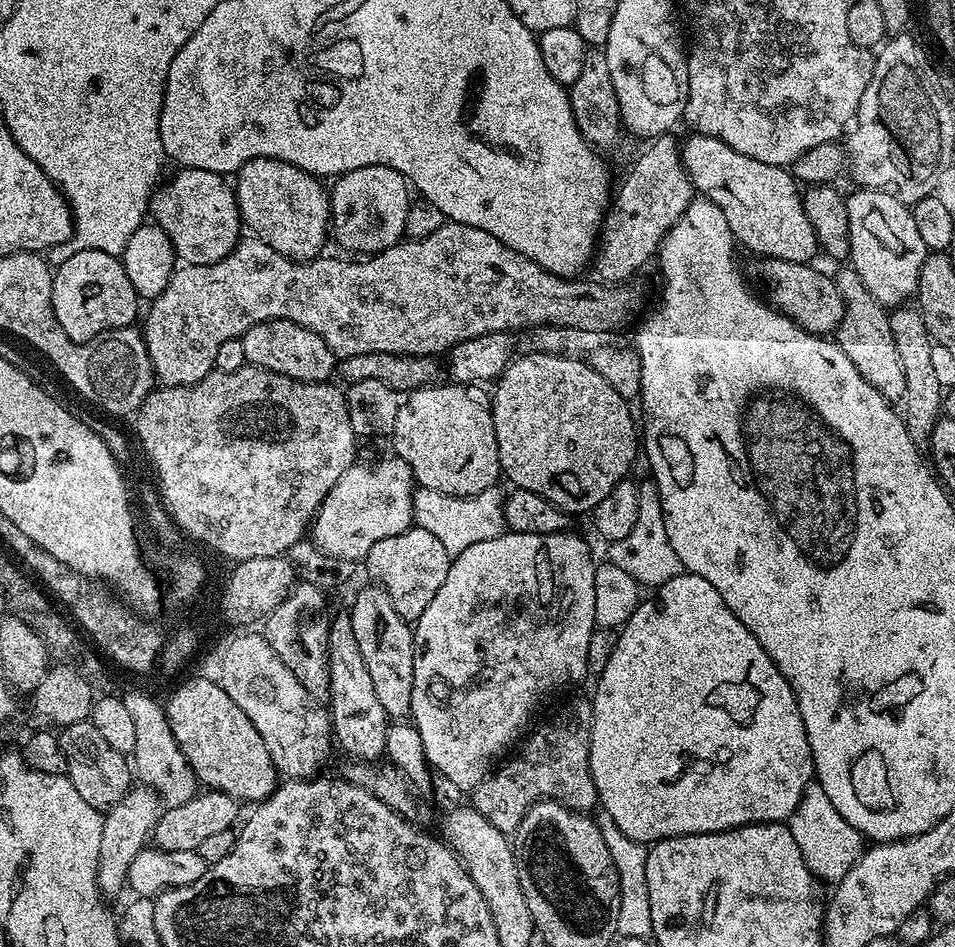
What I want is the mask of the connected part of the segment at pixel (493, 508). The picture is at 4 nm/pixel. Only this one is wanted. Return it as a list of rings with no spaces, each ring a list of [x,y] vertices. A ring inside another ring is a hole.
[[[417,487],[412,493],[412,518],[415,527],[430,530],[442,546],[446,546],[449,557],[462,554],[466,546],[474,546],[474,542],[486,542],[490,538],[504,535],[505,493],[499,487],[482,490],[473,496],[447,496],[438,490]]]

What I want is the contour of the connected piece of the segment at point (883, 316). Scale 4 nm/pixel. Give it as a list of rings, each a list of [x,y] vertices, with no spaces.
[[[852,267],[841,268],[844,269],[834,276],[838,294],[842,294],[844,303],[844,317],[834,333],[836,345],[840,347],[842,354],[846,354],[846,358],[850,358],[850,362],[854,362],[858,374],[862,374],[862,378],[870,382],[870,386],[874,386],[878,394],[885,396],[889,402],[903,401],[906,374],[902,374],[902,362],[898,362],[894,334],[890,334],[889,309],[879,304],[870,290],[866,290],[862,278],[858,278]]]

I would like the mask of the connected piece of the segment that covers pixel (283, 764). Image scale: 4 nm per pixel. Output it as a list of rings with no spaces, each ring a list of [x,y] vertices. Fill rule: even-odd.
[[[256,630],[245,631],[248,632],[245,636],[232,636],[221,648],[212,648],[208,653],[205,651],[203,679],[213,680],[215,684],[222,686],[222,690],[230,694],[232,701],[242,706],[242,714],[246,714],[246,718],[254,722],[254,730],[262,734],[262,742],[266,742],[266,750],[281,777],[289,780],[307,780],[315,777],[319,773],[316,771],[327,762],[328,755],[331,754],[332,748],[334,749],[332,718],[327,707],[321,701],[315,700],[310,690],[306,690],[306,686],[302,686],[302,682],[298,682],[298,678],[290,674],[282,658],[274,654],[268,639],[259,631],[252,631]]]

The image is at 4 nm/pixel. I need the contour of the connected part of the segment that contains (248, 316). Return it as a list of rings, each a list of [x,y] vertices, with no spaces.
[[[445,222],[442,226],[438,226],[438,230],[434,230],[434,234],[401,239],[400,243],[369,255],[367,258],[348,258],[352,260],[324,259],[291,260],[289,256],[278,254],[278,250],[274,250],[274,246],[270,246],[266,242],[255,238],[244,238],[234,246],[234,250],[230,250],[230,254],[226,254],[226,258],[222,258],[218,262],[213,264],[184,264],[177,267],[176,271],[172,273],[170,282],[166,282],[166,290],[162,290],[162,294],[158,294],[158,298],[147,305],[148,313],[144,316],[144,324],[142,323],[146,350],[150,354],[155,379],[161,385],[169,388],[182,386],[183,384],[196,384],[214,371],[216,366],[214,354],[218,354],[218,346],[222,346],[222,342],[239,340],[244,337],[246,330],[250,330],[250,326],[258,326],[258,322],[266,322],[267,320],[289,320],[298,326],[306,326],[306,330],[314,330],[314,334],[318,334],[318,338],[322,338],[322,342],[326,342],[326,346],[330,346],[330,350],[338,358],[353,356],[354,354],[370,354],[371,352],[385,352],[386,354],[398,354],[399,356],[435,357],[436,352],[447,353],[456,344],[466,342],[470,338],[478,338],[495,332],[516,334],[519,333],[519,328],[532,330],[537,326],[551,326],[565,330],[577,328],[580,332],[616,332],[619,328],[626,327],[628,323],[631,325],[645,311],[644,292],[636,285],[636,282],[609,284],[607,282],[597,282],[595,279],[592,279],[592,281],[584,280],[585,278],[556,276],[553,272],[548,272],[542,266],[538,266],[538,262],[534,262],[530,258],[510,250],[510,246],[498,242],[498,238],[494,238],[494,234],[490,234],[486,230],[478,230],[478,226]]]

